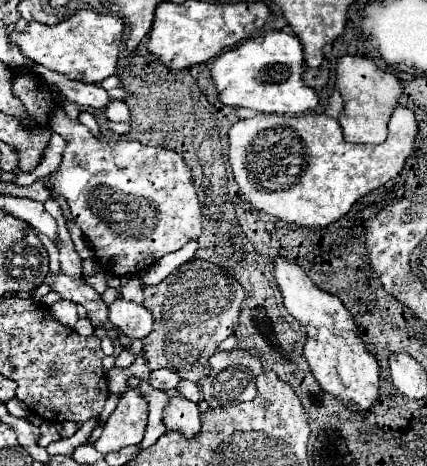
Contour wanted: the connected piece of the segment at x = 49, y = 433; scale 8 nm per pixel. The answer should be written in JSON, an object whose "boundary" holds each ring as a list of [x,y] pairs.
{"boundary":[[[43,422],[43,424],[39,427],[40,434],[37,439],[37,443],[41,446],[46,448],[48,444],[52,443],[52,441],[59,440],[61,436],[57,432],[55,428],[55,424],[49,422]]]}

